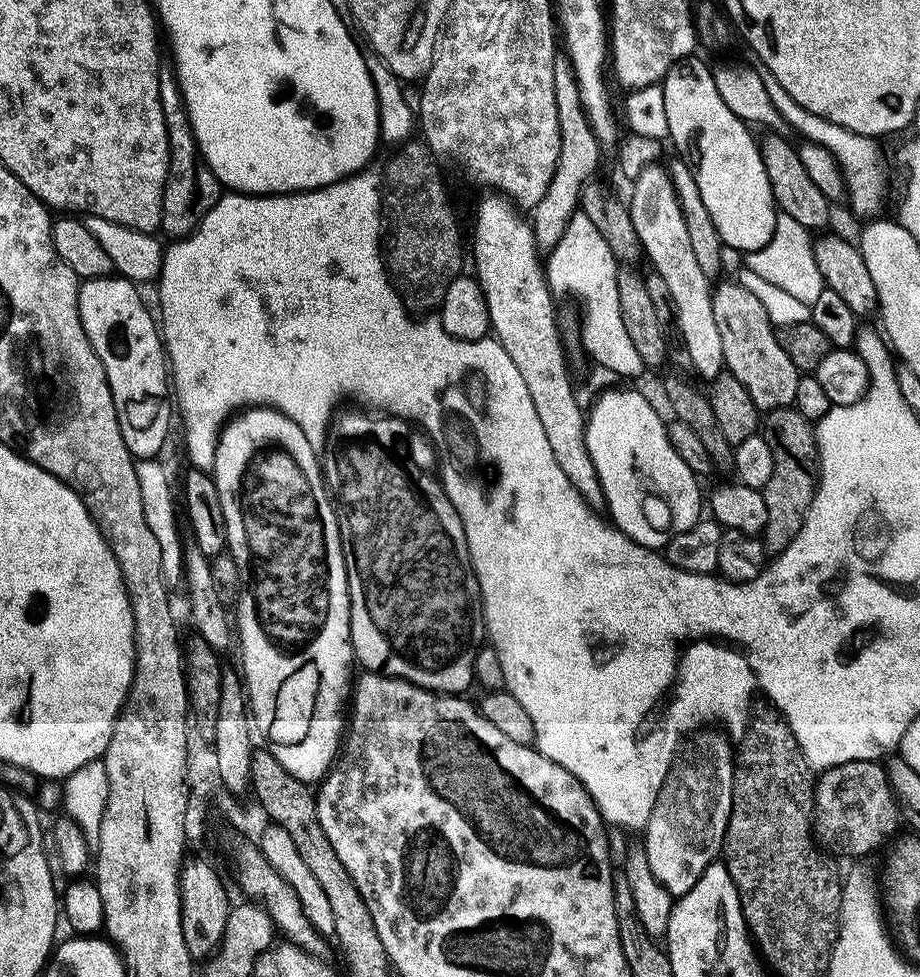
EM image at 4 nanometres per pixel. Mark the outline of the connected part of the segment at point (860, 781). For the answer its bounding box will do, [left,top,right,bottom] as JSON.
[814,760,902,856]

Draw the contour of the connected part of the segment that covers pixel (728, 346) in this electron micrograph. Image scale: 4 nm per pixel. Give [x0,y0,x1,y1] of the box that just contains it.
[712,284,802,413]

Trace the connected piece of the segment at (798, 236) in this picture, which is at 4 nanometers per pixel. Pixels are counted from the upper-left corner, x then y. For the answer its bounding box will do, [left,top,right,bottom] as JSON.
[747,214,826,306]

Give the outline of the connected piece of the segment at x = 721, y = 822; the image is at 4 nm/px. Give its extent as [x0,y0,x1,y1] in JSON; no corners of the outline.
[646,744,738,898]

